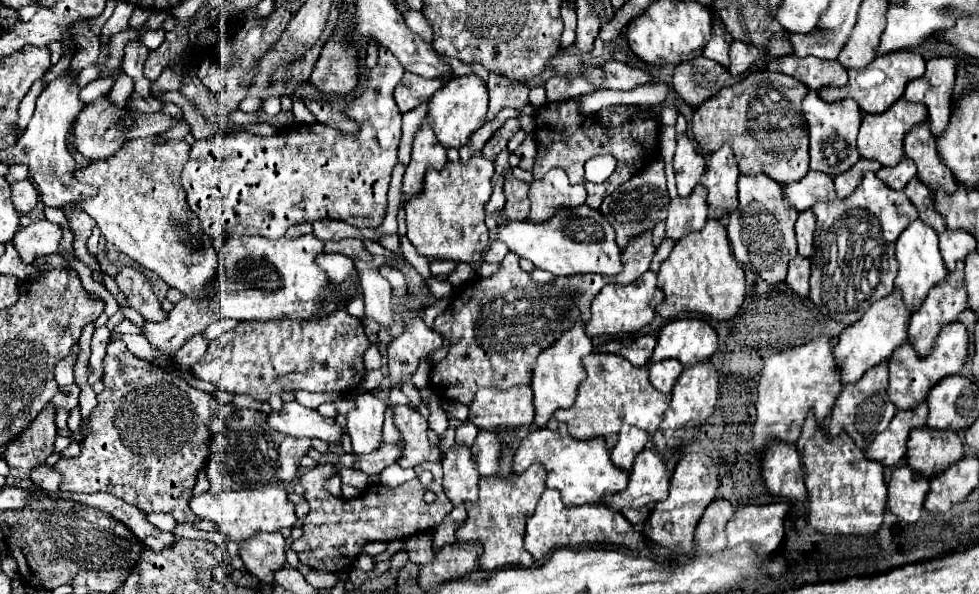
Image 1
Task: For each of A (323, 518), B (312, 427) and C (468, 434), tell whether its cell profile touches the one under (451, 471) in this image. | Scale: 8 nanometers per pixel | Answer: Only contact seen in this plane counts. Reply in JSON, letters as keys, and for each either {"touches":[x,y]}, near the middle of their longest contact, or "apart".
{"A":{"touches":[443,487]},"B":"apart","C":{"touches":[463,445]}}

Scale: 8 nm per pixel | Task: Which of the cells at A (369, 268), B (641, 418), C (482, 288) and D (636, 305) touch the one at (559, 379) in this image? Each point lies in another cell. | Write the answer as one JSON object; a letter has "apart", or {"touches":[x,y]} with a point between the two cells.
{"A":"apart","B":{"touches":[578,386]},"C":{"touches":[551,347]},"D":{"touches":[586,334]}}

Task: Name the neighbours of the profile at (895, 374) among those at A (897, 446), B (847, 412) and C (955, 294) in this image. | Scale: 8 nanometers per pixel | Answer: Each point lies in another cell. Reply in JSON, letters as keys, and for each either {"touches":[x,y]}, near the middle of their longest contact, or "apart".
{"A":{"touches":[912,408]},"B":{"touches":[886,388]},"C":{"touches":[934,342]}}

